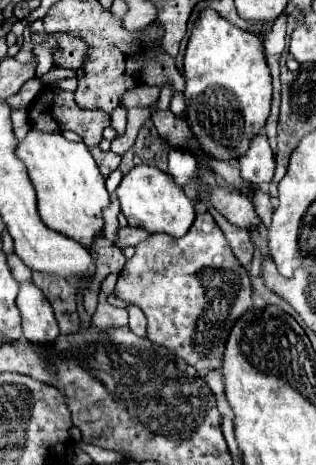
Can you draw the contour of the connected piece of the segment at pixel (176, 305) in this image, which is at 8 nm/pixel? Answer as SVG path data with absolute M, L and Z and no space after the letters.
M206 210L196 212L192 230L188 230L184 238L168 238L168 234L152 234L146 242L140 242L136 246L136 254L126 262L116 282L114 296L136 304L146 314L148 340L184 358L190 366L194 366L200 372L200 376L206 376L210 370L222 364L222 354L230 328L240 318L240 314L252 308L250 276L246 268L236 260L222 230L214 222L212 214Z

